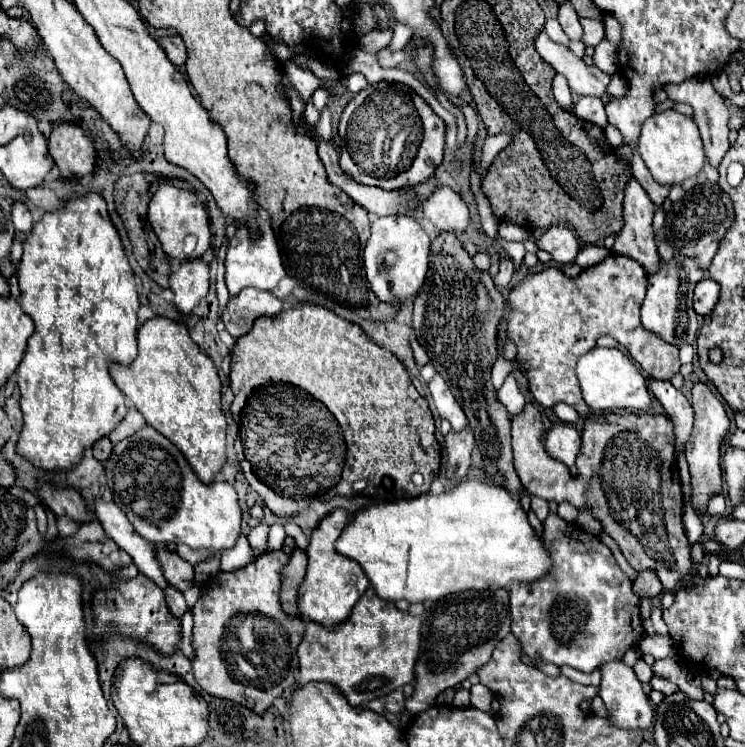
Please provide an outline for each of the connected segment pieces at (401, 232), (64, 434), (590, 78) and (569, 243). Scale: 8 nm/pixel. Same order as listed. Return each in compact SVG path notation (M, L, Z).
M381 216L371 222L371 236L363 250L365 276L373 294L385 304L405 304L415 298L429 270L429 236L413 216Z
M93 192L93 194L87 194L83 198L71 198L57 212L47 212L33 226L33 232L29 234L29 238L23 244L23 260L17 266L17 280L19 280L19 290L21 290L19 306L35 322L35 332L29 338L29 346L27 346L25 358L19 364L19 368L17 368L17 386L19 386L19 396L21 396L19 404L21 404L21 412L23 412L23 428L21 428L15 452L19 456L23 456L25 460L29 460L33 464L33 468L37 468L37 470L47 470L47 472L71 470L73 466L77 466L81 462L85 448L91 448L97 440L109 436L111 430L127 414L125 396L121 394L121 390L111 380L111 376L109 376L109 364L121 362L121 364L129 366L135 360L135 356L137 356L137 328L139 328L137 308L139 308L139 296L137 296L137 288L135 288L135 280L133 280L133 270L131 270L129 260L125 256L121 238L119 238L119 234L117 234L111 218L109 218L109 214L107 214L105 200L99 194Z
M543 30L535 34L533 46L545 62L549 62L559 74L567 78L573 94L607 98L605 90L609 84L609 74L601 72L595 66L587 66L565 44L555 44L549 36L545 36Z
M551 226L547 228L541 238L537 240L537 246L551 254L551 258L559 264L569 264L575 260L579 252L579 242L573 230L563 230L563 226Z

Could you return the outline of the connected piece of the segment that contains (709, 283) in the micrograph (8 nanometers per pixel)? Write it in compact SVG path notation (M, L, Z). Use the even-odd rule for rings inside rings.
M703 278L697 286L695 286L695 296L693 296L693 308L699 316L707 316L715 302L719 298L719 284L715 284L715 280Z

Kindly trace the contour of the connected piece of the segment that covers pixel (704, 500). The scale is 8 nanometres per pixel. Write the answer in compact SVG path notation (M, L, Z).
M695 384L691 388L691 404L695 410L695 426L693 426L693 434L687 442L685 448L685 458L689 464L689 474L691 474L691 504L695 508L697 514L709 514L707 512L707 504L715 494L721 494L721 442L725 438L725 434L729 432L729 418L725 414L725 408L721 404L721 400L711 392L711 388L707 384Z

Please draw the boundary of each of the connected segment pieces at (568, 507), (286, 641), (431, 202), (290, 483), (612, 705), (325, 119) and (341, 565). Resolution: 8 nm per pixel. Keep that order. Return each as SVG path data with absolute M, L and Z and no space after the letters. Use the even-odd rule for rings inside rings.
M561 502L557 514L559 514L563 520L567 520L567 522L577 522L577 508L575 508L573 504L569 504L569 502Z
M277 550L265 552L239 570L219 572L213 586L203 592L191 608L195 620L195 658L191 664L197 684L207 694L239 702L255 714L263 714L275 698L283 696L287 686L295 684L297 646L303 638L305 626L301 618L287 616L279 602L281 568L285 564L287 554ZM247 664L255 668L259 678L247 678Z
M449 186L439 188L425 200L423 218L429 220L437 232L463 232L469 226L467 206Z
M301 304L297 308L283 310L279 316L273 316L273 318L269 318L269 316L257 318L253 330L247 332L245 336L241 336L237 340L235 350L233 350L231 390L235 394L233 404L231 404L231 412L233 412L233 420L239 424L239 436L241 436L241 442L243 442L243 460L241 460L243 474L245 474L247 482L251 484L251 488L263 498L267 508L271 512L275 512L277 516L285 516L285 514L291 516L299 510L305 510L321 494L325 494L325 500L333 498L333 496L353 496L351 484L359 478L369 478L369 484L373 488L373 496L375 494L379 496L377 500L399 500L399 498L419 496L419 494L429 490L431 482L439 474L441 446L435 438L435 420L431 416L427 400L419 396L419 392L415 390L415 386L413 386L409 374L405 372L403 364L389 350L385 350L385 348L377 346L375 342L371 342L357 324L337 316L335 312L331 312L323 306ZM415 472L419 472L425 478L425 484L421 488L415 486L413 480L411 480L411 476Z
M613 660L601 666L601 674L603 674L603 680L601 680L599 696L605 702L605 708L609 712L609 724L615 728L627 728L627 730L649 730L651 724L655 722L655 714L633 668L625 666L621 660Z
M323 108L319 112L319 122L317 122L315 130L323 140L331 140L331 112L329 112L329 108Z
M337 508L329 516L325 516L319 522L319 526L313 530L311 542L307 546L309 564L307 564L305 578L303 578L301 586L299 586L297 604L299 604L301 616L315 622L315 624L323 624L325 628L333 628L341 620L347 620L347 616L351 614L351 608L355 606L355 602L359 600L361 592L367 588L367 582L369 582L367 576L363 574L361 566L355 560L345 558L345 556L335 552L335 540L339 538L341 530L345 528L345 516L351 516L351 512ZM347 574L355 574L359 578L359 584L357 586L345 584Z

